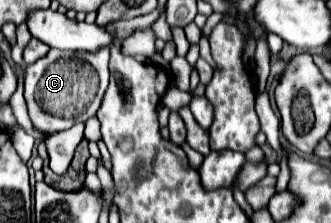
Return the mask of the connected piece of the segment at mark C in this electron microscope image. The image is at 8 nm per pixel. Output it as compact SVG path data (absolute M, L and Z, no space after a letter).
M109 48L96 54L50 50L38 62L28 64L24 70L24 98L32 126L40 132L62 132L95 116L109 84L109 59Z

